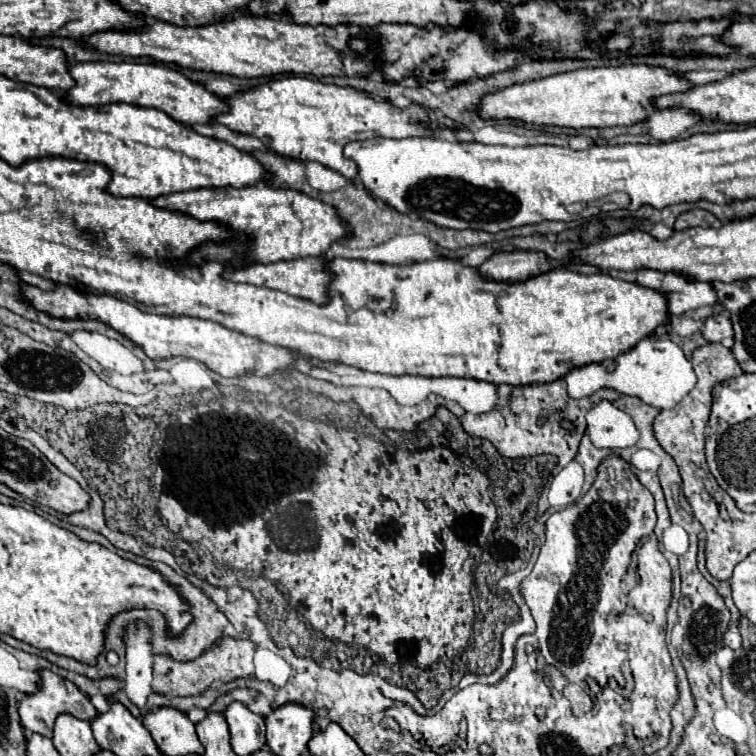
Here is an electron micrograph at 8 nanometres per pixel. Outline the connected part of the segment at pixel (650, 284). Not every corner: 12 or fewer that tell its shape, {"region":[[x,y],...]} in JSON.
{"region":[[639,270],[641,286],[659,290],[665,274],[659,270]]}

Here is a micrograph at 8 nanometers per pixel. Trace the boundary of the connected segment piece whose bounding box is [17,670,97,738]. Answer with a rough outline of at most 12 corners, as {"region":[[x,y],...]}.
{"region":[[39,670],[37,692],[19,700],[21,726],[51,738],[59,712],[81,720],[97,710],[51,670]]}

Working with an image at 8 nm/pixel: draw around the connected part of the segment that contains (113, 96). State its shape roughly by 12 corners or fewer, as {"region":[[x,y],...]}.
{"region":[[79,62],[73,106],[125,102],[209,124],[223,98],[137,62]]}

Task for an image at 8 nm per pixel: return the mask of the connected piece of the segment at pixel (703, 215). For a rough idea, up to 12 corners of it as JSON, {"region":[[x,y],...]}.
{"region":[[701,208],[677,216],[675,230],[713,226],[715,216]]}

